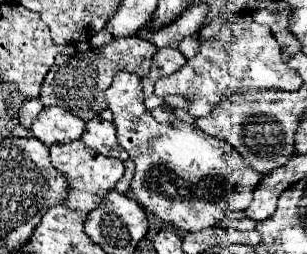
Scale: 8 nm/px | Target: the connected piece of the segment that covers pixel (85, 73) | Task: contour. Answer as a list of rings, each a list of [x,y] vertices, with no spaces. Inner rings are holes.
[[[117,38],[115,42],[101,46],[101,48],[91,48],[87,52],[77,52],[73,56],[65,56],[59,54],[55,58],[55,64],[51,66],[51,70],[47,72],[43,86],[41,86],[41,96],[39,100],[43,102],[43,106],[61,106],[73,114],[77,114],[77,118],[83,118],[85,122],[99,116],[101,110],[107,108],[105,102],[105,90],[111,86],[113,76],[119,70],[127,70],[137,74],[139,78],[149,74],[151,68],[151,58],[157,52],[157,48],[145,40],[145,38]]]

